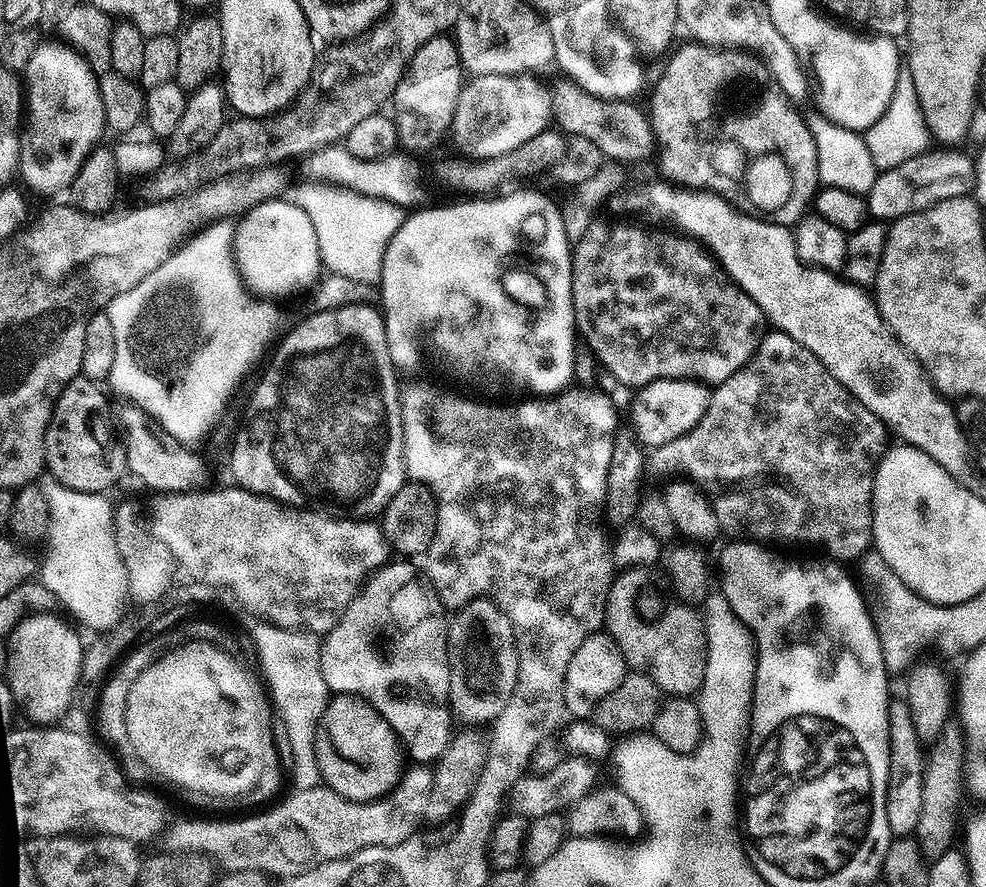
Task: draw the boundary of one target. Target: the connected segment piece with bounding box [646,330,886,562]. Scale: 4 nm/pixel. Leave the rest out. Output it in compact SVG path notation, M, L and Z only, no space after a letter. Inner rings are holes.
M775 330L769 331L760 345L756 347L756 353L749 358L744 365L726 382L715 385L711 389L712 397L707 397L703 405L700 420L684 436L674 438L668 444L661 448L651 449L647 457L646 464L649 469L656 472L669 472L676 476L679 472L685 472L687 479L695 484L697 488L703 490L709 497L717 498L720 496L720 504L715 505L716 517L720 523L721 533L728 538L739 538L741 540L750 540L757 544L765 546L780 546L776 544L820 544L820 548L825 557L831 558L836 562L848 562L844 560L859 561L861 557L869 551L872 544L872 487L874 486L874 474L876 473L876 464L886 451L884 436L886 429L882 421L879 420L862 402L854 399L845 388L826 370L806 346L794 342L784 332ZM747 388L753 388L752 396L748 396Z

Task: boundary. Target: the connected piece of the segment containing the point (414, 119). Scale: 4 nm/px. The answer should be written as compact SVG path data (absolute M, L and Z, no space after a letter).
M451 35L435 36L421 46L418 54L414 54L408 63L408 69L390 101L399 147L412 154L438 147L440 139L449 135L454 110L458 106L458 94L464 89L465 83L466 73L460 62L460 52Z

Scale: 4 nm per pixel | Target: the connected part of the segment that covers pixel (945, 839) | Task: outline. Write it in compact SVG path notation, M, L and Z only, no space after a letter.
M949 722L944 732L931 745L924 768L922 786L922 814L914 833L916 844L922 850L924 859L933 862L950 850L956 841L956 811L960 808L962 779L964 776L964 737L955 723Z

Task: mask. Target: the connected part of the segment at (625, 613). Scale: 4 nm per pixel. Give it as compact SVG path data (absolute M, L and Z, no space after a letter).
M630 568L621 571L613 579L604 607L606 631L614 638L618 650L622 650L631 671L642 672L650 677L660 687L661 693L692 698L699 693L708 672L708 637L704 621L695 607L673 598L669 589L660 585L660 580L654 573L652 568Z

